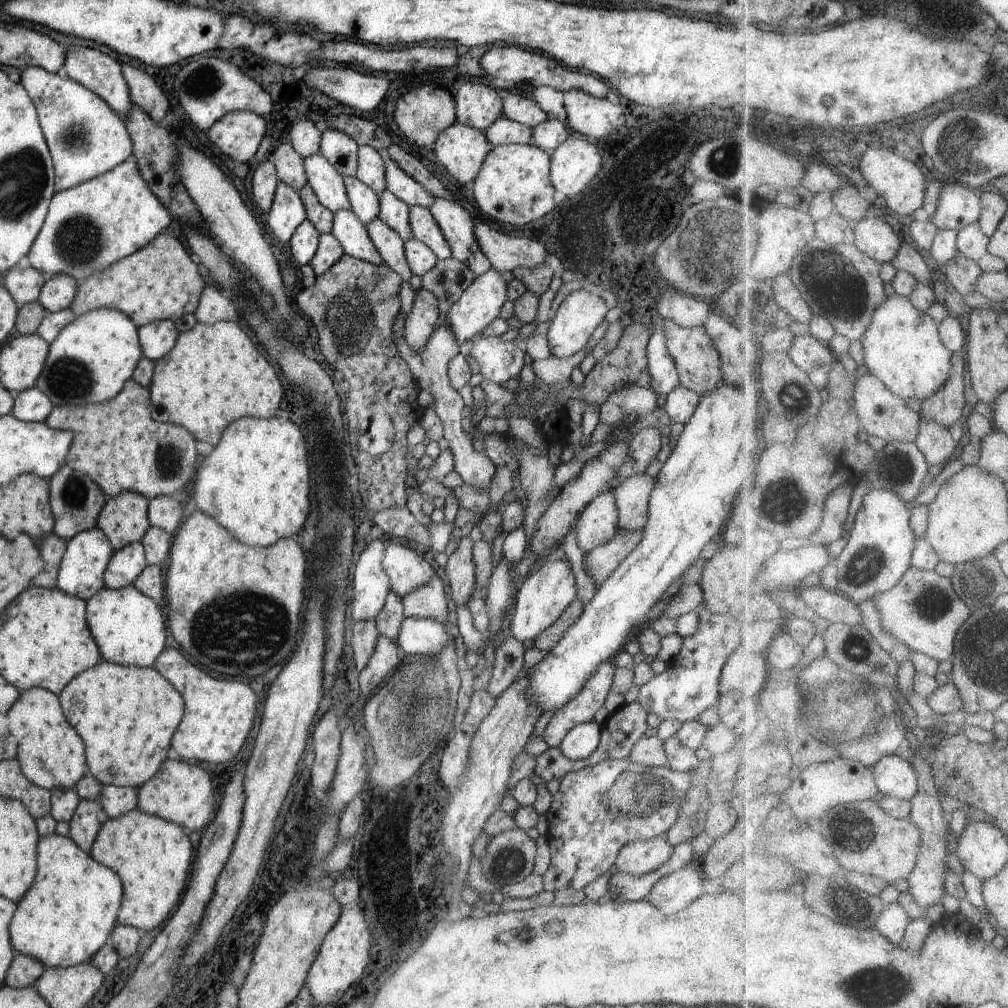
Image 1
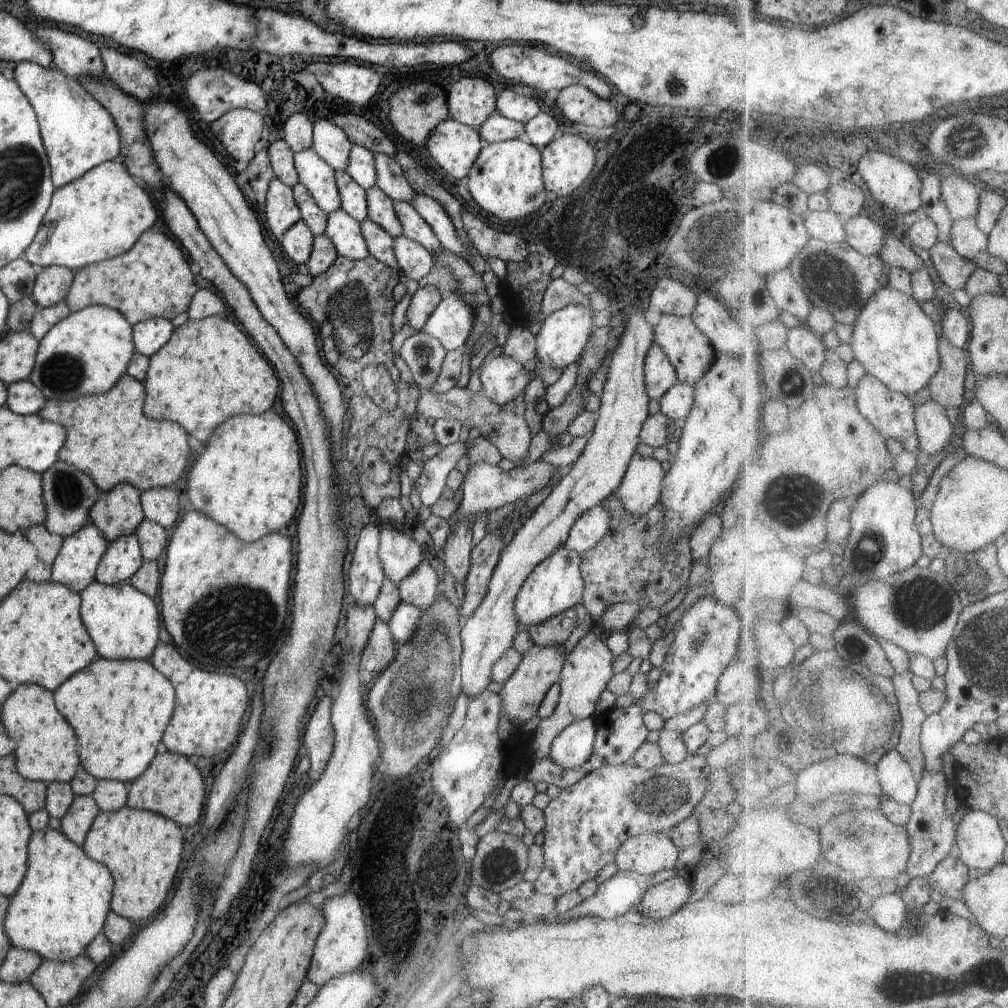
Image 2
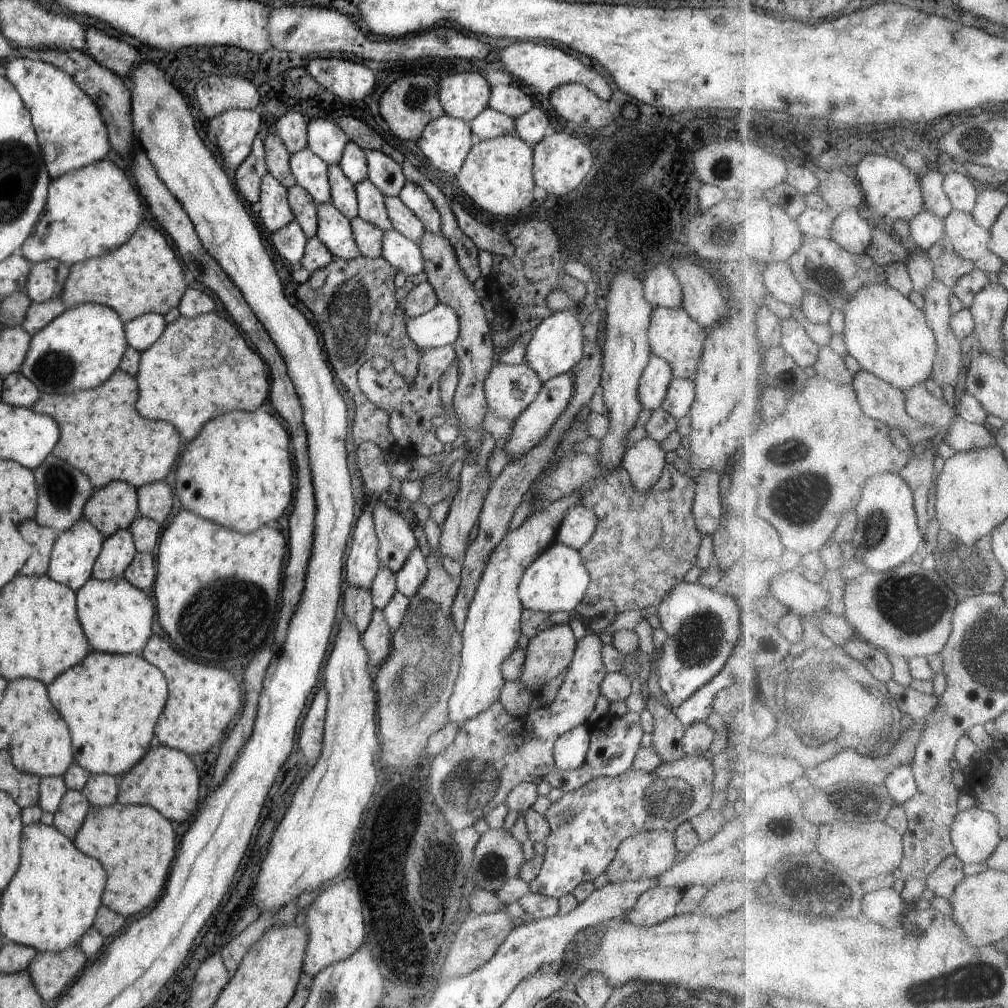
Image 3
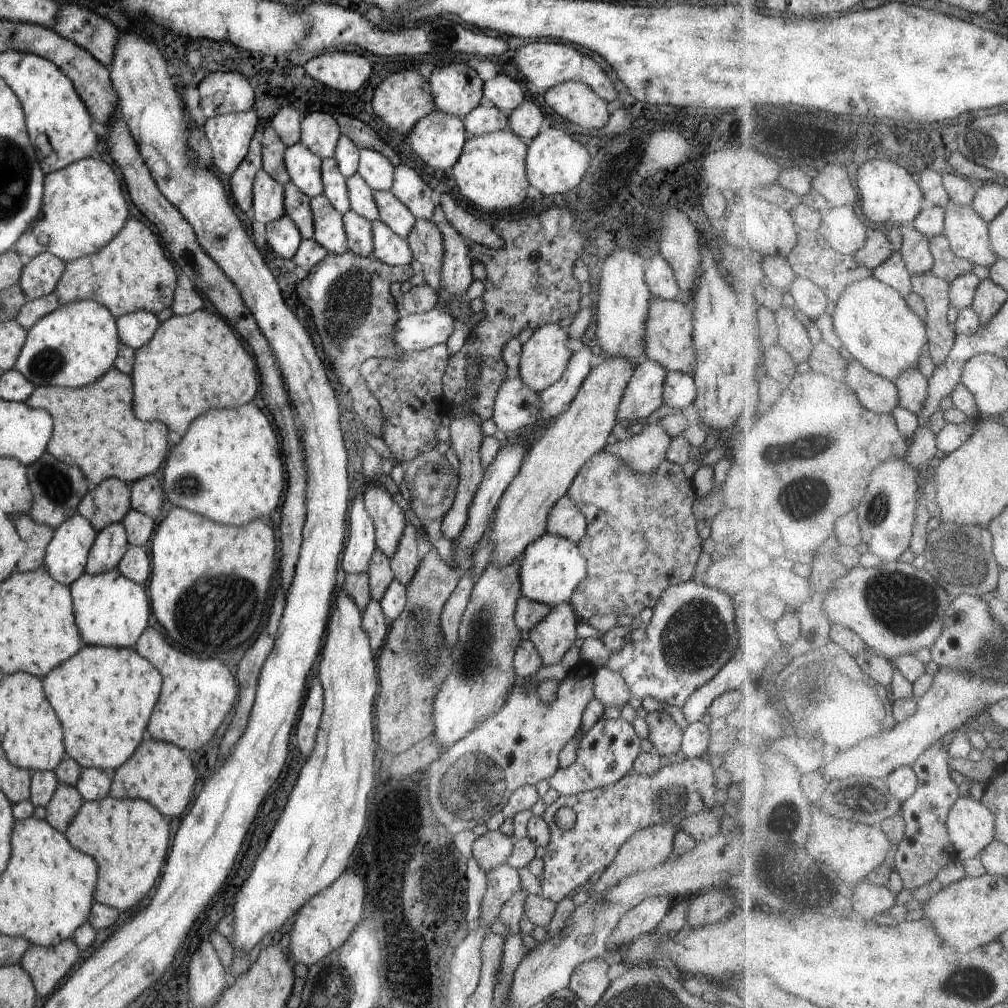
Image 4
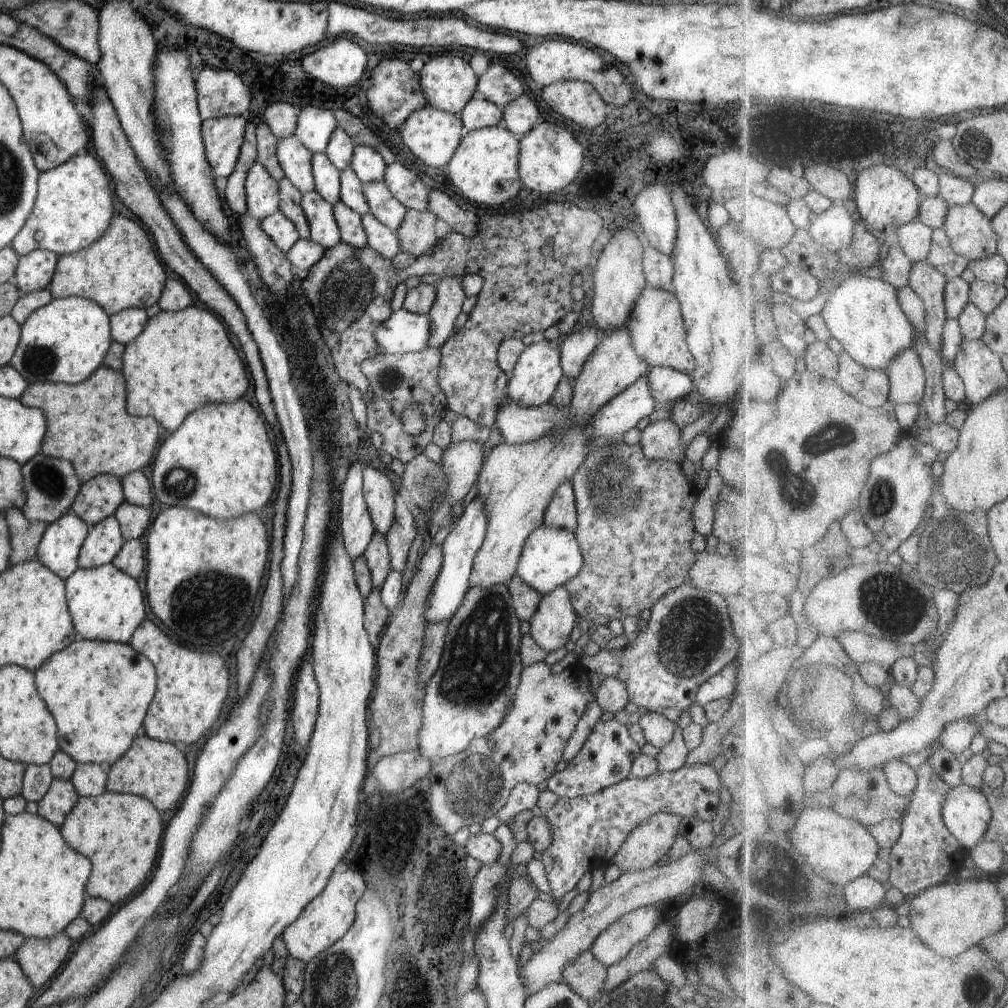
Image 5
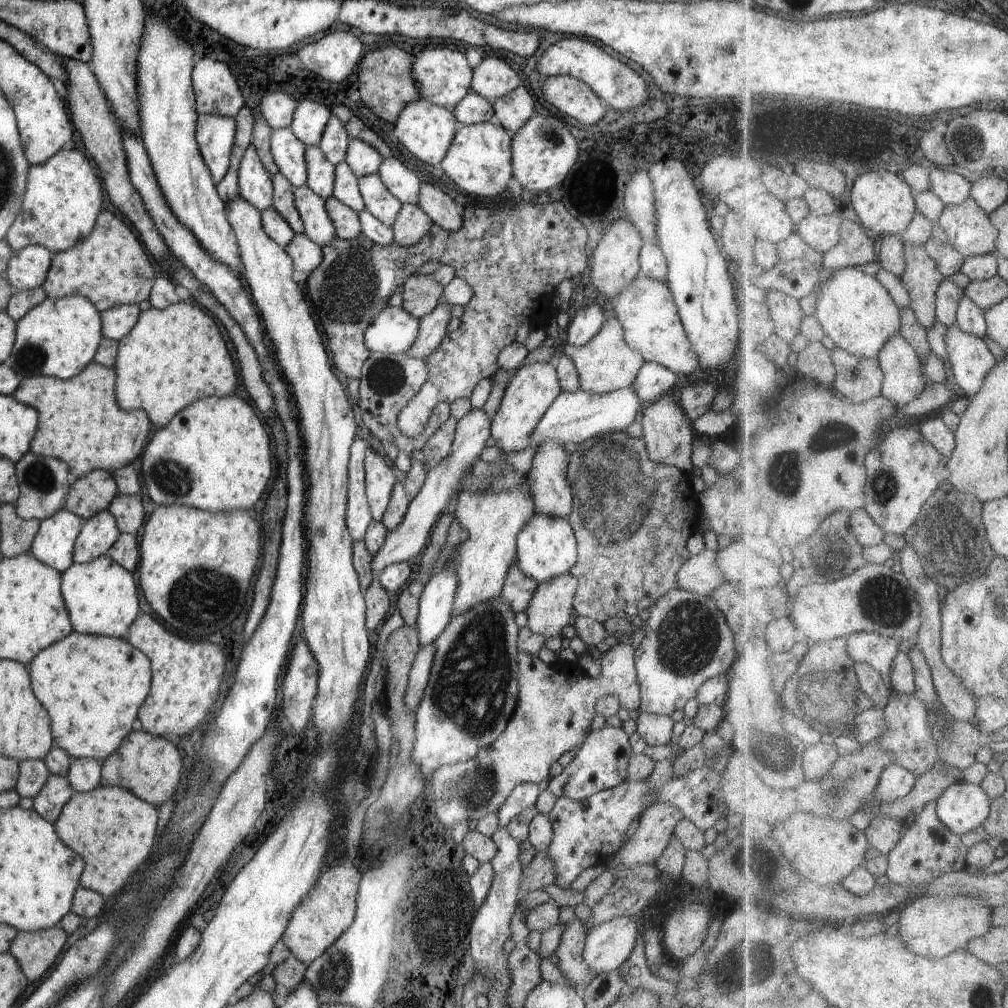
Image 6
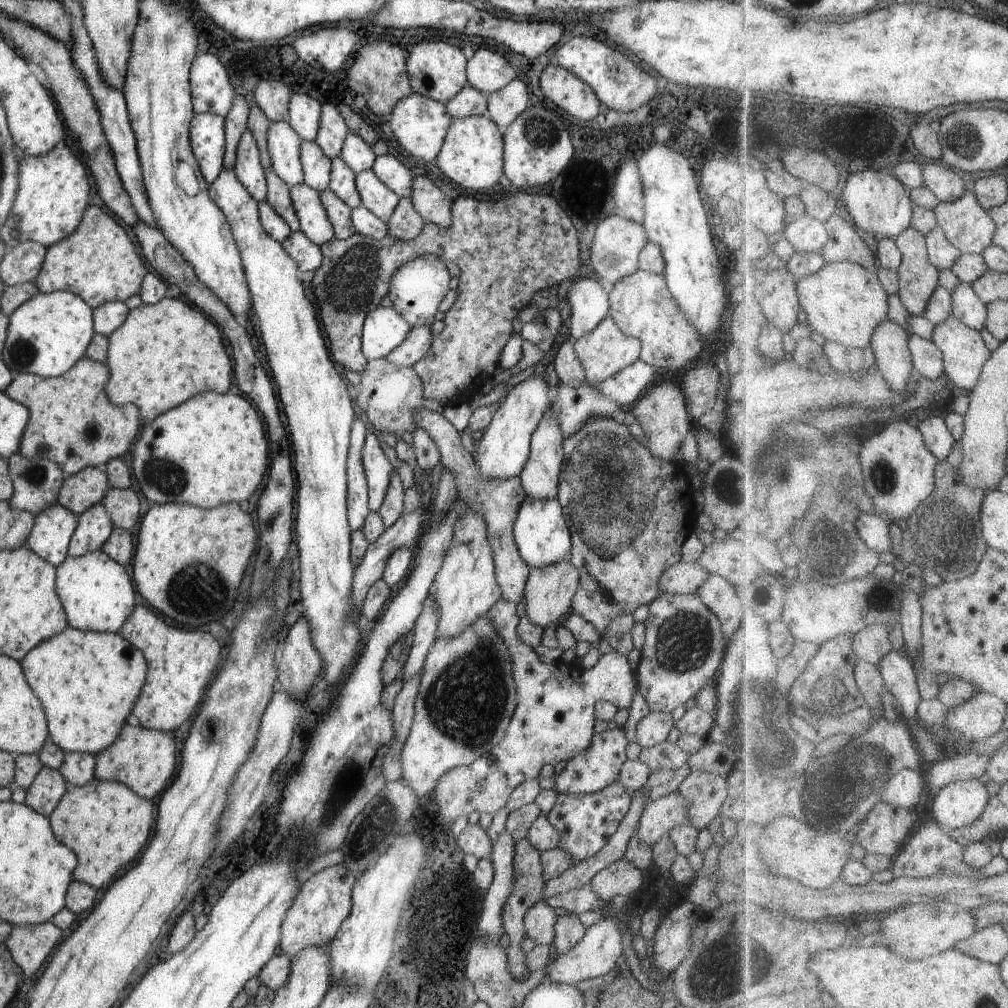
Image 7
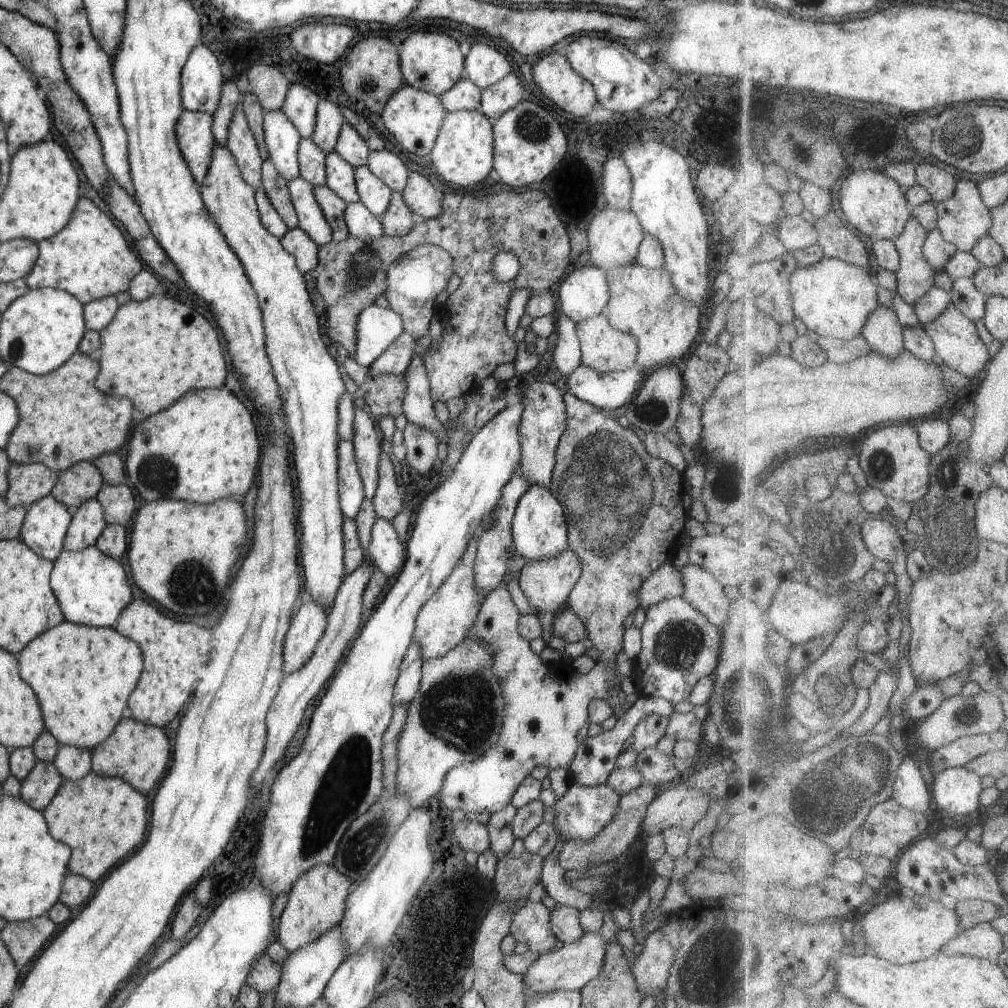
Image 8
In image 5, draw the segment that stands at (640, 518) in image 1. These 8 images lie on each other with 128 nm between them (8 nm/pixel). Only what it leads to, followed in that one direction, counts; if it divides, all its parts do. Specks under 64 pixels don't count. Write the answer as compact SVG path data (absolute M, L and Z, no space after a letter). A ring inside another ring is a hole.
M672 419L652 421L642 432L640 441L647 459L682 464L686 461L687 446L681 437L681 428Z

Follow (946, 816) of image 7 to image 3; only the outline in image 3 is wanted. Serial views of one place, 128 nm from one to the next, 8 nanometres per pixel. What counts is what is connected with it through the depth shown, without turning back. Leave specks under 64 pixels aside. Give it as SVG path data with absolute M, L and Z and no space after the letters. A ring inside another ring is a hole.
M976 804L964 811L960 811L953 824L953 841L957 844L957 855L966 864L980 864L988 862L989 858L998 850L1004 840L1001 835L1001 820L997 814Z

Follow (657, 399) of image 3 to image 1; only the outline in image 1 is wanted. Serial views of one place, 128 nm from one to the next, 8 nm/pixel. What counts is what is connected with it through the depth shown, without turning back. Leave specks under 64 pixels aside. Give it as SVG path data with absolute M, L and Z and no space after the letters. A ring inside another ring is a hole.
M654 320L654 333L647 342L649 388L657 395L668 394L679 385L679 374L666 348L666 335L660 321Z

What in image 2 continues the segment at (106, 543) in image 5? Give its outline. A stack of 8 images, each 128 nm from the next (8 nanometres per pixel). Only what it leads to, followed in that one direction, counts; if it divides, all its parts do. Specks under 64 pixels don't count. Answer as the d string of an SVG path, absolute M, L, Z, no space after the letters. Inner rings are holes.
M134 533L118 537L109 543L99 560L95 580L107 585L126 582L140 568L143 559L139 540Z

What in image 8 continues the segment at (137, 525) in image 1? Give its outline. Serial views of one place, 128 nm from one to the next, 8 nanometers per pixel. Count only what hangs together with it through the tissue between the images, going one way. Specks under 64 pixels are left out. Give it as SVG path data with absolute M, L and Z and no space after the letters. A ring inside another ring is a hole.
M91 462L74 464L61 472L60 476L51 496L69 510L78 509L84 502L95 499L104 486L98 468Z

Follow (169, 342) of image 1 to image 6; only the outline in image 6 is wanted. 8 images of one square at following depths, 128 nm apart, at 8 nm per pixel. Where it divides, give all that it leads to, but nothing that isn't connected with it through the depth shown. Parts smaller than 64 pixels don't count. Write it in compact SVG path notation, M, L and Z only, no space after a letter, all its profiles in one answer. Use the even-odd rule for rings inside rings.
M118 305L101 312L102 334L119 341L138 322L141 315L138 305Z

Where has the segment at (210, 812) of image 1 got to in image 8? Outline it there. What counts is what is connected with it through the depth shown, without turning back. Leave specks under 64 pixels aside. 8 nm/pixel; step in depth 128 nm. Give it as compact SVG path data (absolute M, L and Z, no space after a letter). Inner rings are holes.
M122 718L114 732L102 744L98 744L91 754L93 774L104 778L120 778L145 796L166 776L171 764L172 746L164 733L164 728L143 724L135 719Z

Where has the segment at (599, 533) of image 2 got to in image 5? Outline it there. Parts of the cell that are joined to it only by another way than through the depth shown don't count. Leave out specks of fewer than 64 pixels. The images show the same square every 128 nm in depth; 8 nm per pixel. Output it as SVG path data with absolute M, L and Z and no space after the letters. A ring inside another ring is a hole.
M562 481L547 504L544 516L544 524L559 529L576 531L578 528L577 510L575 507L573 482Z

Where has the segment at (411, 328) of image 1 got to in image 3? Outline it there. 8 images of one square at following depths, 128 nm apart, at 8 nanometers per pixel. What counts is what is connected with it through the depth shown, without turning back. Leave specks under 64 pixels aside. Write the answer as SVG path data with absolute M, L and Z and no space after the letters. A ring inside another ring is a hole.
M358 255L350 260L333 257L330 264L311 272L308 280L296 288L296 296L304 302L304 306L314 314L314 320L318 322L330 368L334 370L342 386L354 394L356 414L352 436L356 444L370 441L385 452L395 449L395 440L388 426L390 415L370 402L360 390L357 370L370 358L383 356L411 383L417 374L420 354L406 334L405 322L410 317L427 313L439 303L432 285L424 281L409 292L404 310L398 305L394 295L394 277L398 272L382 256L370 258Z

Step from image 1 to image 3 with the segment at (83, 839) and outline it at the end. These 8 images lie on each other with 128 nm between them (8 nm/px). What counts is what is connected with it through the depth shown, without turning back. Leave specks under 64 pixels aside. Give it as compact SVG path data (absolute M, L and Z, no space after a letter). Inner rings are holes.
M67 790L58 805L58 810L53 814L52 825L73 840L90 807L91 804L80 791Z

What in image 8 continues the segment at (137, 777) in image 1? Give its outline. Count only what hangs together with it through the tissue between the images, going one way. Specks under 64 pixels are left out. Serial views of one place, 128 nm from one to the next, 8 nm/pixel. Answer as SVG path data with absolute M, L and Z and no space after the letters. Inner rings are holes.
M64 621L34 638L17 655L22 680L36 693L45 731L62 746L93 750L102 744L122 720L128 696L138 686L143 672L143 655L138 644L121 636L114 628L80 626Z

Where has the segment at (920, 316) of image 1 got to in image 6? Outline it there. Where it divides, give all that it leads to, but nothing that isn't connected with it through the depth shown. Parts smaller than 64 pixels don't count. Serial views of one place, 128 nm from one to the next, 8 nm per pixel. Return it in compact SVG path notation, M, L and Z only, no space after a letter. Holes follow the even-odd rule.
M859 267L836 271L820 288L818 318L822 321L828 337L838 347L845 348L861 357L878 357L887 340L904 333L901 305L893 293L876 275L870 275Z

